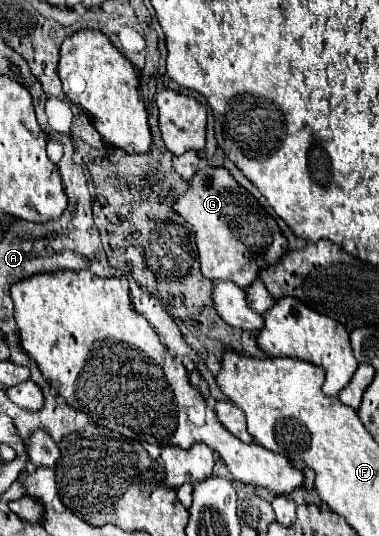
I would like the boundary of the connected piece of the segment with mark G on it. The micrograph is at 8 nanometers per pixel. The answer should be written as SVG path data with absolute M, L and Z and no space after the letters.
M203 165L185 195L173 201L171 209L181 215L195 233L195 245L201 261L201 273L215 281L233 281L247 289L257 277L259 269L277 263L287 251L287 239L281 235L275 219L231 177L225 167Z

